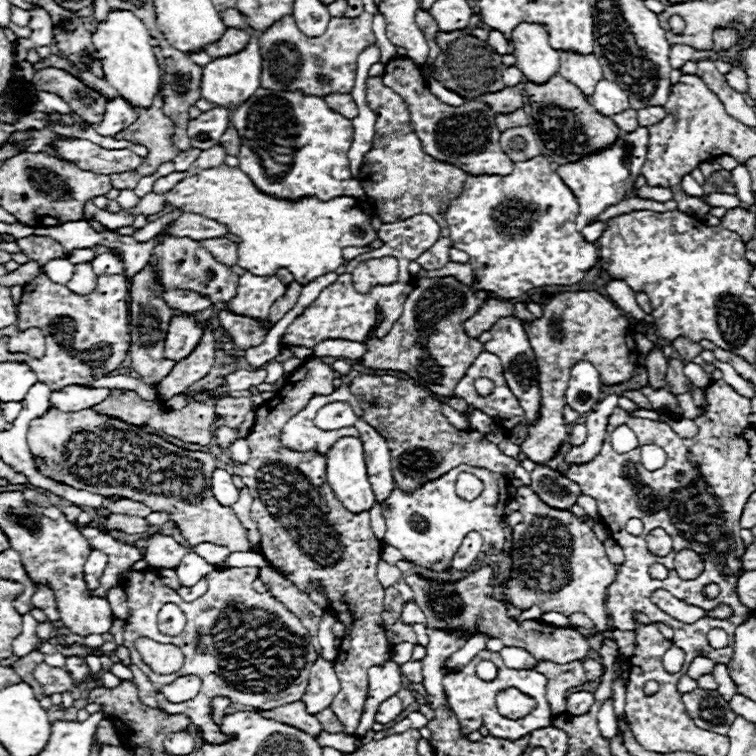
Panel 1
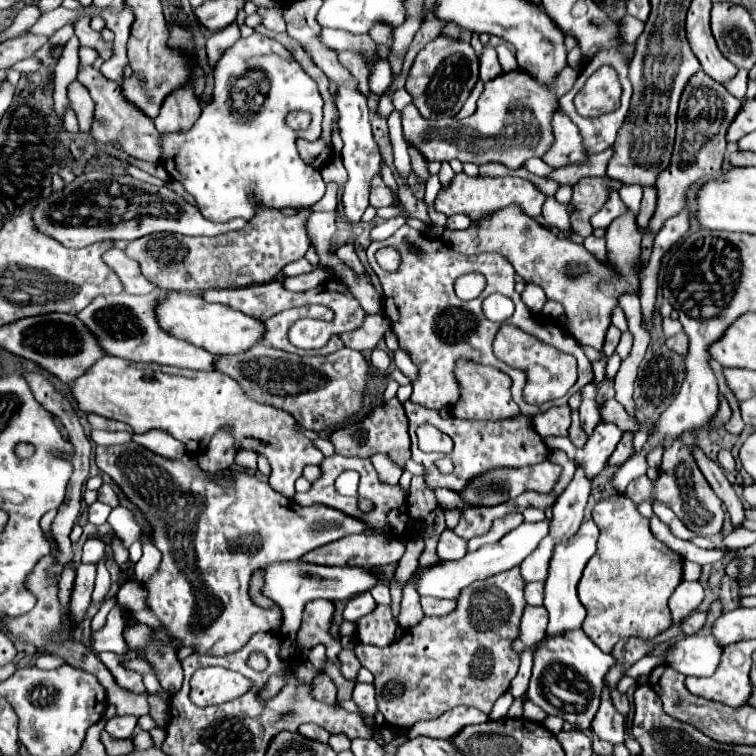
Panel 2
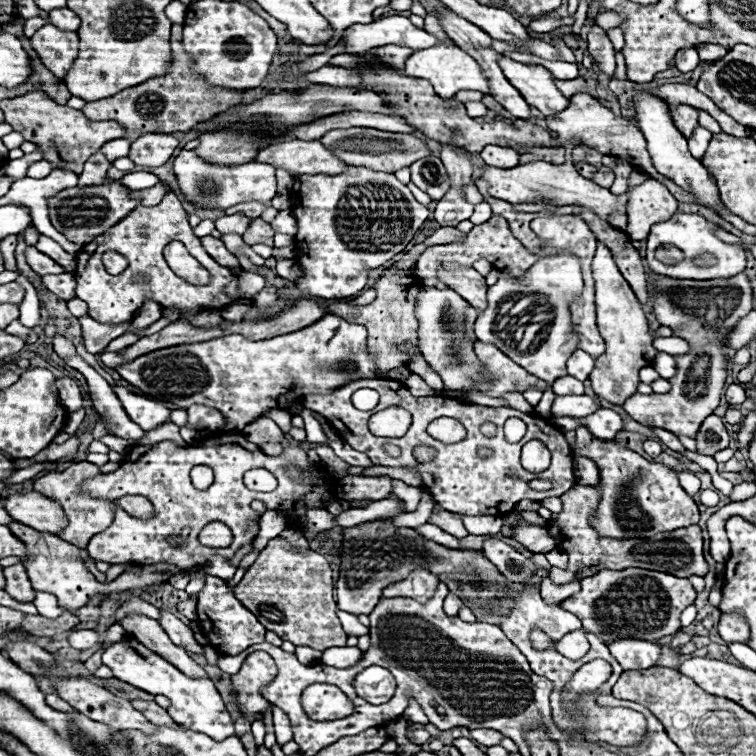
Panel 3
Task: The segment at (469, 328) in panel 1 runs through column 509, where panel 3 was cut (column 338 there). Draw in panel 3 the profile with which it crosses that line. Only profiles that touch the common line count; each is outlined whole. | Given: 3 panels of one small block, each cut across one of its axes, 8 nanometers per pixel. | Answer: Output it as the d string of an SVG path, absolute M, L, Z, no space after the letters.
M386 274L382 278L376 280L374 284L376 288L376 300L366 304L366 306L352 306L350 302L336 302L328 306L328 312L342 316L344 320L350 320L352 324L362 324L368 328L368 338L366 338L366 346L368 352L374 354L374 362L378 364L378 372L386 374L392 368L404 366L408 356L404 352L398 352L394 348L394 344L406 342L410 340L414 346L418 344L418 320L414 316L414 308L416 308L416 294L420 288L420 278L416 278L414 274Z

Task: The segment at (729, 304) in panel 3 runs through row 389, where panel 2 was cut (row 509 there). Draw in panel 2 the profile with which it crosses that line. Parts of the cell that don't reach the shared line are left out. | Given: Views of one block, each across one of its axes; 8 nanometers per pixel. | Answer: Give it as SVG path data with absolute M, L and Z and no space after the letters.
M684 432L672 446L664 450L662 456L662 466L660 466L660 476L656 482L650 482L648 476L640 476L626 488L626 496L634 500L634 504L640 504L642 500L650 500L652 494L656 500L664 502L672 512L682 520L682 524L692 530L698 536L714 536L722 530L722 522L726 516L722 500L714 494L702 472L698 470L692 454L686 450L686 440L694 440L692 432Z

